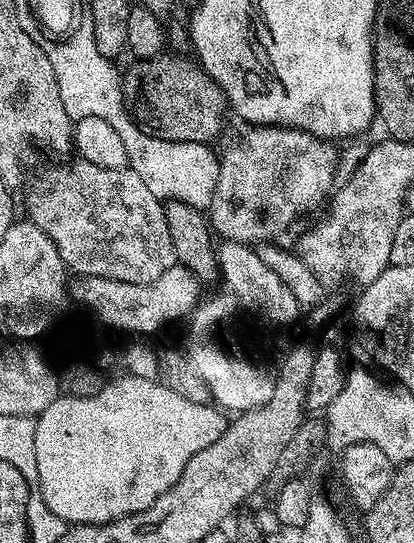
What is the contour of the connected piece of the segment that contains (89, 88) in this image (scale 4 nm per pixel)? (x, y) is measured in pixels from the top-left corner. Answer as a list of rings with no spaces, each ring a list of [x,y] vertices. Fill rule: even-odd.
[[[77,35],[71,41],[71,49],[49,49],[47,61],[55,69],[55,81],[59,81],[59,97],[63,97],[63,109],[67,109],[70,119],[76,121],[83,117],[103,117],[115,133],[126,137],[138,132],[137,122],[131,118],[125,107],[125,98],[121,88],[120,70],[113,68],[114,60],[108,55],[99,53],[95,37]]]

